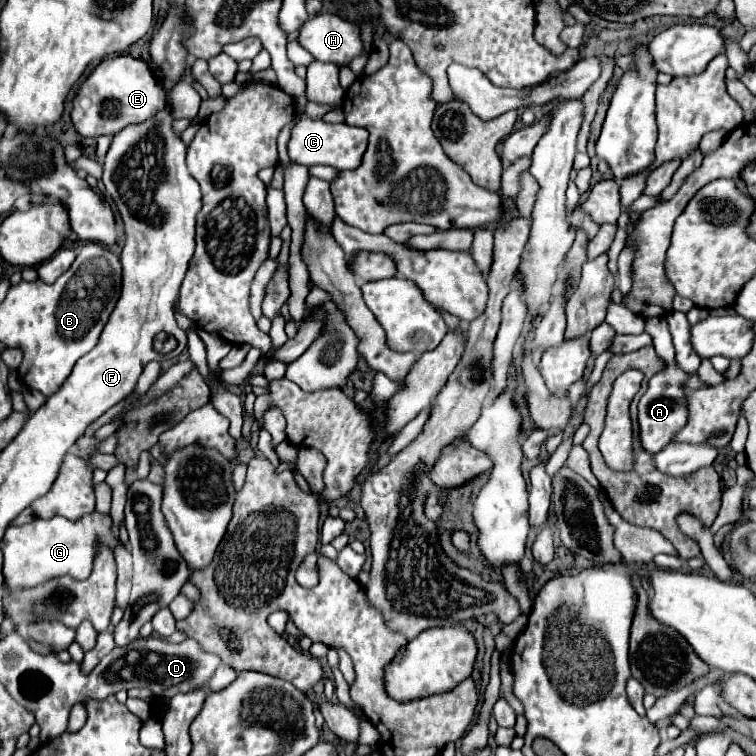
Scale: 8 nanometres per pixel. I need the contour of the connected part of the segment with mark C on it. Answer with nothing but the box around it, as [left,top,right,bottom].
[287,116,369,170]

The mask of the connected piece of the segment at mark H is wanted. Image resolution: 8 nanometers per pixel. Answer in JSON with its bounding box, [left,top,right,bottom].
[297,14,361,64]

